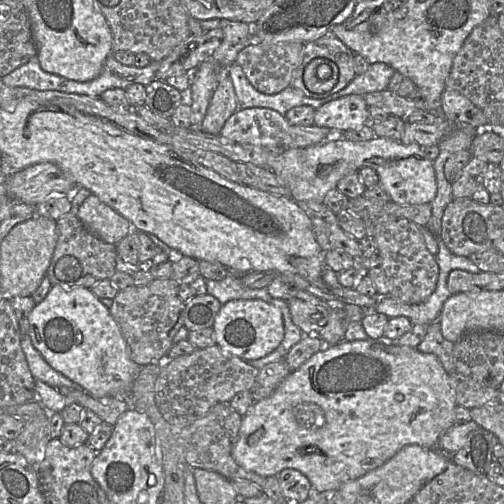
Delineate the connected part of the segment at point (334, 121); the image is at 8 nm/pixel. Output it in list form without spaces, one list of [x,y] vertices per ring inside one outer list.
[[[345,95],[318,107],[314,115],[314,125],[327,127],[333,132],[358,129],[369,123],[368,108],[363,95]]]

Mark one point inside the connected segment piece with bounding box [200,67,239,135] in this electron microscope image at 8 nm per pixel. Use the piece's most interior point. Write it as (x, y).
(223, 103)

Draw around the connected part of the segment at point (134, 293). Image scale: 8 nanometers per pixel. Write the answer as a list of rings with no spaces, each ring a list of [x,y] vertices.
[[[154,279],[146,286],[129,286],[119,290],[110,312],[128,346],[131,359],[138,366],[163,361],[174,344],[174,336],[184,326],[185,303],[179,296],[179,285],[172,279]]]

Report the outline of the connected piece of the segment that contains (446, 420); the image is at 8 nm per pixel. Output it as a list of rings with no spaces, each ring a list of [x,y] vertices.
[[[384,336],[380,339],[342,341],[311,356],[301,367],[292,371],[269,397],[255,402],[244,415],[238,437],[232,442],[231,452],[236,463],[263,477],[278,476],[286,468],[296,469],[308,478],[314,493],[332,494],[345,483],[381,466],[407,445],[416,444],[424,448],[436,448],[440,436],[454,425],[454,409],[457,402],[449,374],[434,354],[422,353],[417,348],[398,345],[395,341]]]

